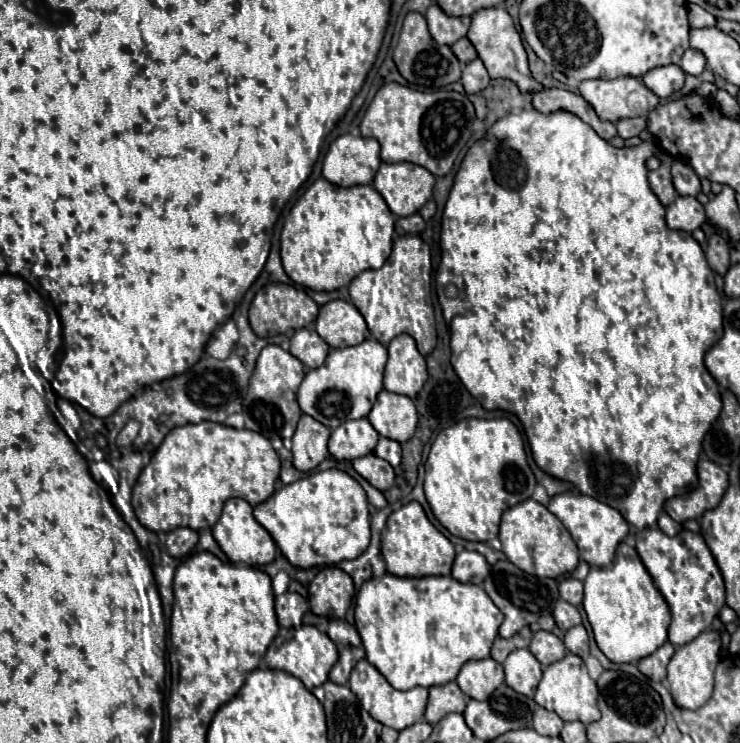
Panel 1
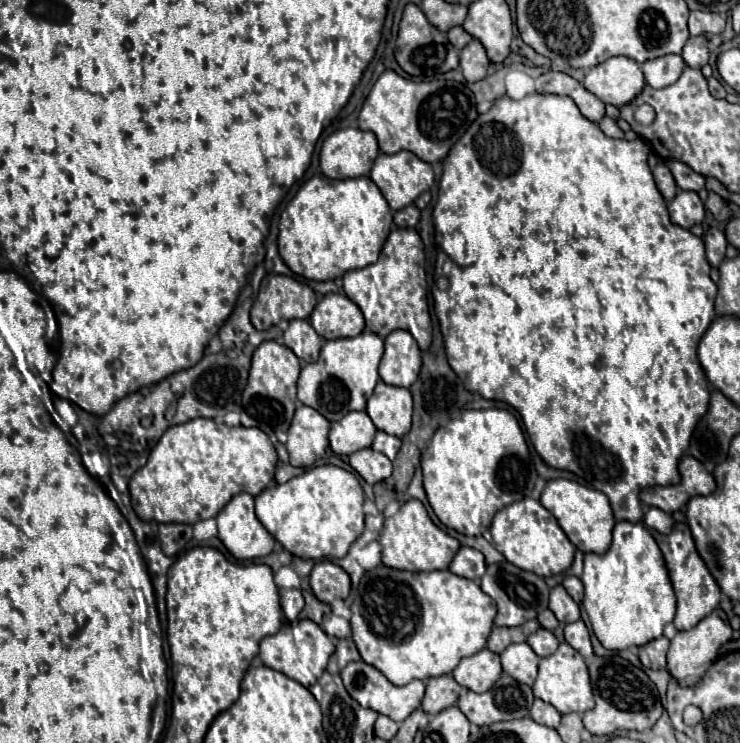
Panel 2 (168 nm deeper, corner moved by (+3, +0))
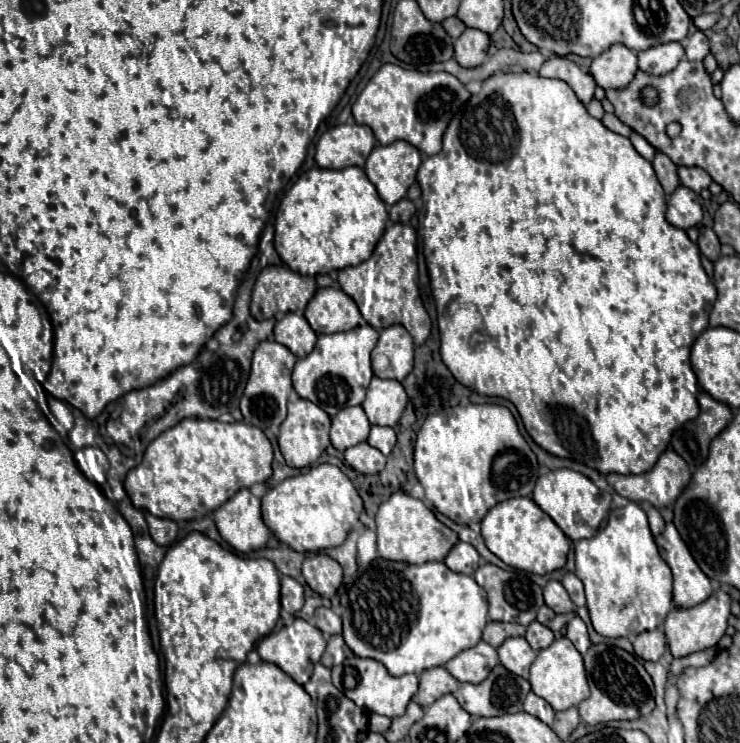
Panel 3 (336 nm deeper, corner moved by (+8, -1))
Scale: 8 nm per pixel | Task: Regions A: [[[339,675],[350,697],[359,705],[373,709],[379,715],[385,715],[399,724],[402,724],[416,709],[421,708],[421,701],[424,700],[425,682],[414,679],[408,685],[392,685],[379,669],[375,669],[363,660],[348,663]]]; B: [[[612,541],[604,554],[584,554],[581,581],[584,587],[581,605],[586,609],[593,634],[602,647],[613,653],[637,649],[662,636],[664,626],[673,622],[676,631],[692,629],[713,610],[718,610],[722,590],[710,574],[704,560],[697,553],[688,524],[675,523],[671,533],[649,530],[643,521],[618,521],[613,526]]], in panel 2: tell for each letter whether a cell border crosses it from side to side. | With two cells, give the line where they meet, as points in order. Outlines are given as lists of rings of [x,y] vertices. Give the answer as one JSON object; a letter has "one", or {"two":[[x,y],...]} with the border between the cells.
{"A":"one","B":{"two":[[650,530],[649,532],[661,553],[667,570],[667,577],[675,597],[673,621]]}}

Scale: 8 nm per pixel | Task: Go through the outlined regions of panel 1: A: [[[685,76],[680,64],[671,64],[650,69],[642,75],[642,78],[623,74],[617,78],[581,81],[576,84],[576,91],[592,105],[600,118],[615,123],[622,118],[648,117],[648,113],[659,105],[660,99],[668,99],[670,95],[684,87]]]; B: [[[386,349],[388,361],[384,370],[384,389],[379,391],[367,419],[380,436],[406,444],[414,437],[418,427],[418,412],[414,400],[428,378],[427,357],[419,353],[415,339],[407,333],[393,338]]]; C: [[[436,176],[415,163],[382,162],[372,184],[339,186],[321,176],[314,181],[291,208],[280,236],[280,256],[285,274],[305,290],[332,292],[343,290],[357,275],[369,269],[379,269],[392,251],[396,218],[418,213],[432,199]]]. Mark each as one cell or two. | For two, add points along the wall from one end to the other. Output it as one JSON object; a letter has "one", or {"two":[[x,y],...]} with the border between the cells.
{"A":{"two":[[642,78],[641,80],[660,98]]},"B":{"two":[[384,387],[391,392],[406,394],[413,400]]},"C":{"two":[[372,183],[372,186],[396,217]]}}

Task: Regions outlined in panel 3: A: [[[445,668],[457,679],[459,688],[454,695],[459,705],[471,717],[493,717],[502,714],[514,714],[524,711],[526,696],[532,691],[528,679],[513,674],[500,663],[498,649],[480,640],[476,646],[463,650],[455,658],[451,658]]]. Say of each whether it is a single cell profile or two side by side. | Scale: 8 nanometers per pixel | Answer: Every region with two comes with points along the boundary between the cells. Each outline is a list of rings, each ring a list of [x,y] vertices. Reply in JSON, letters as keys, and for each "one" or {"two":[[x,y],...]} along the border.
{"A":{"two":[[499,663],[481,681],[477,683],[469,681],[460,683]]}}

